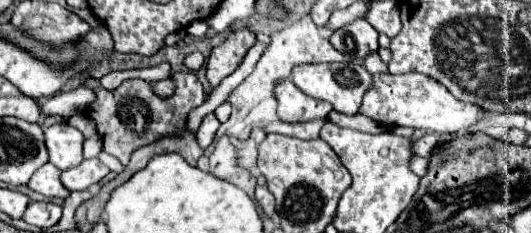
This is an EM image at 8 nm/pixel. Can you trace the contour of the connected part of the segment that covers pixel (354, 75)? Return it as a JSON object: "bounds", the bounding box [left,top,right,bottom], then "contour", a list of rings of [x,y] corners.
{"bounds":[291,63,371,115],"contour":[[[315,63],[315,65],[293,67],[291,81],[309,97],[331,103],[335,111],[345,115],[355,115],[359,111],[363,93],[369,89],[371,75],[363,65],[357,65],[357,63],[355,63],[355,71],[353,71],[353,63]]]}

